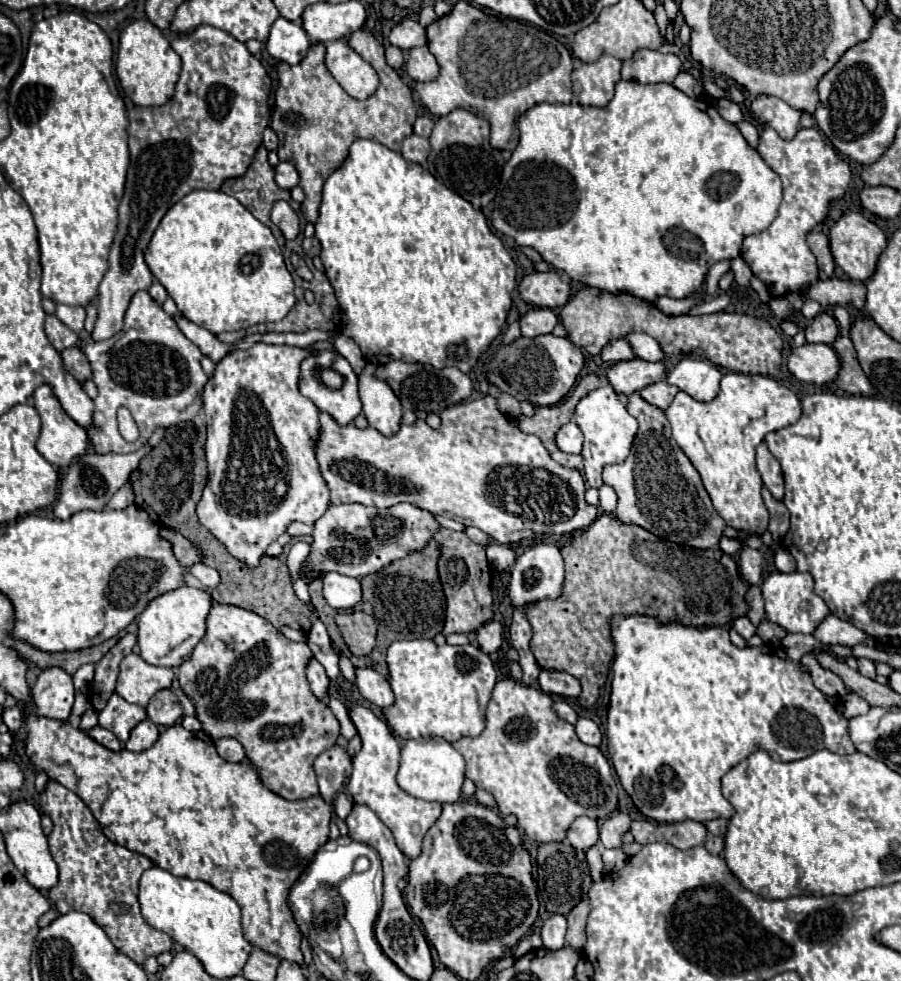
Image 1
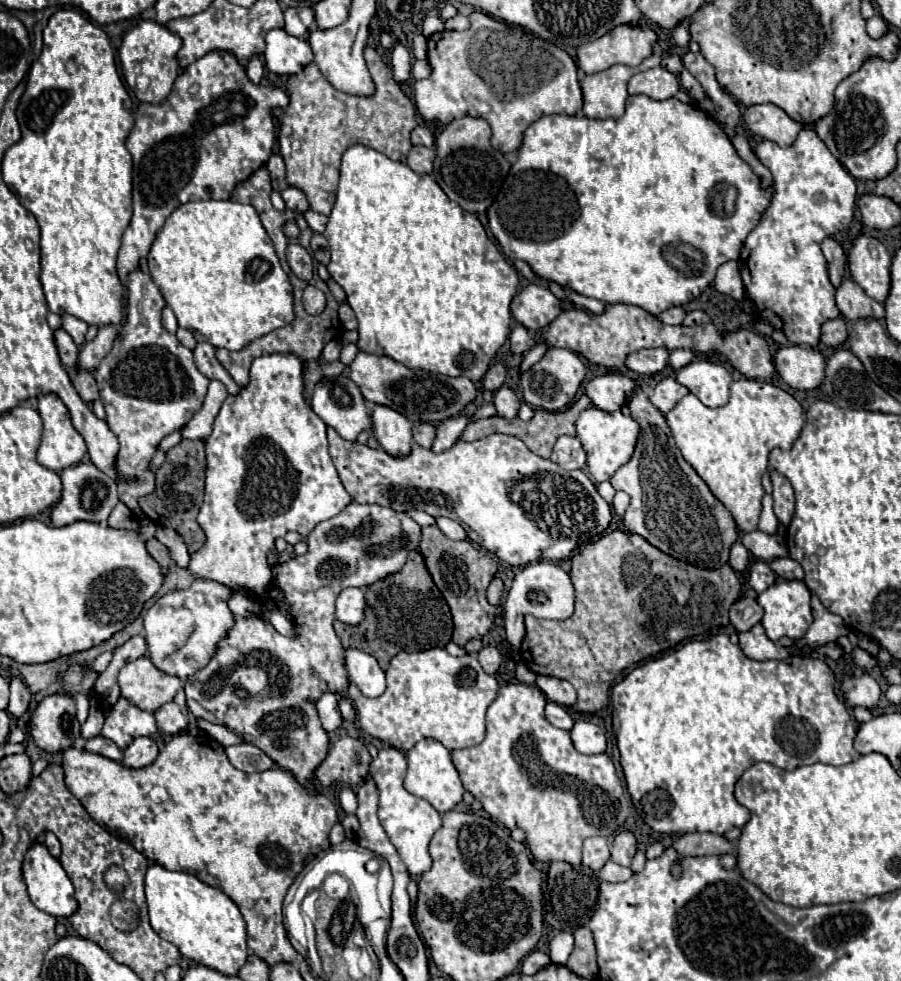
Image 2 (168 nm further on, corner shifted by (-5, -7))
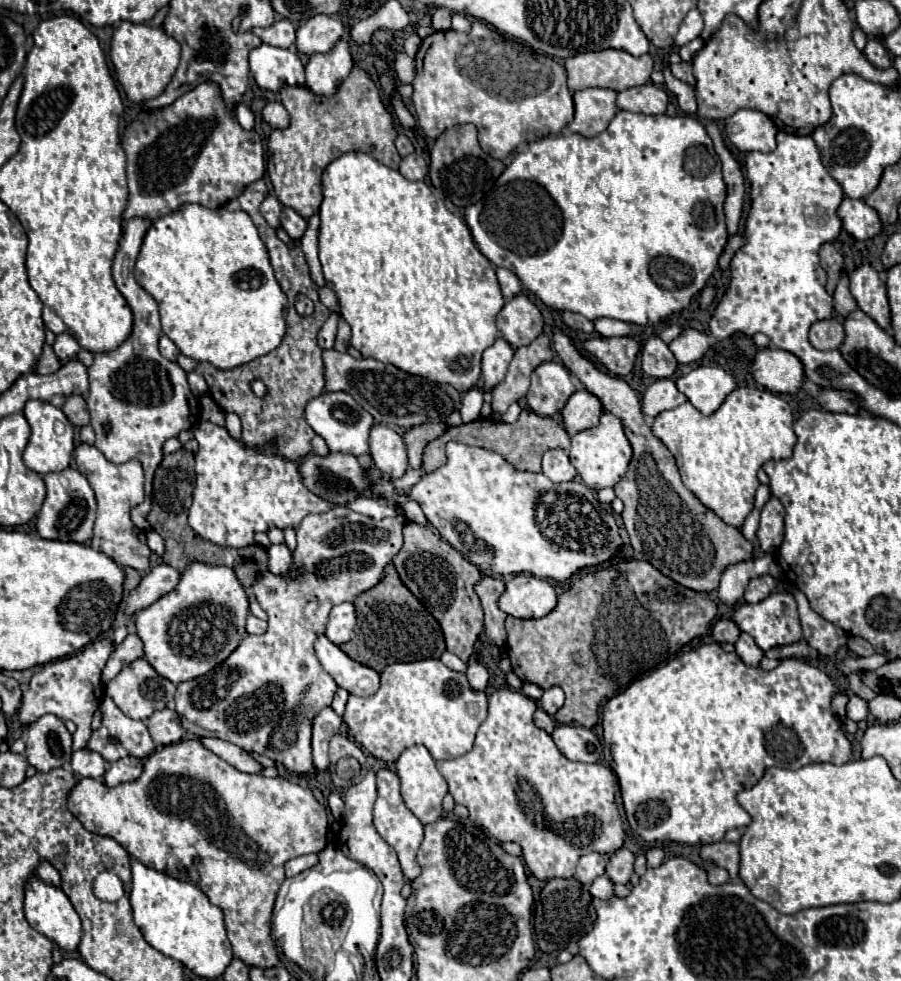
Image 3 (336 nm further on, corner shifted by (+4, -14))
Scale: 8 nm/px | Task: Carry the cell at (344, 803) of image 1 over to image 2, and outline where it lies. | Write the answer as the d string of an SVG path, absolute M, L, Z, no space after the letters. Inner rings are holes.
M343 788L341 794L339 794L339 804L341 804L345 814L355 814L355 810L357 810L357 796L355 796L355 792L351 788Z

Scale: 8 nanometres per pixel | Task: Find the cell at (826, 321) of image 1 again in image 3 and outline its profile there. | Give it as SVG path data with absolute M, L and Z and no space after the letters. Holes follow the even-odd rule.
M836 317L816 321L810 327L810 343L820 351L840 349L842 341L844 341L844 327Z

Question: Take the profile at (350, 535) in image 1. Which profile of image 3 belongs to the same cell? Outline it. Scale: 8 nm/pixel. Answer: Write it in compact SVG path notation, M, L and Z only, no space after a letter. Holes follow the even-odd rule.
M332 507L326 513L306 515L296 527L298 547L294 551L294 565L304 567L306 573L298 581L286 581L278 575L270 575L270 571L264 571L258 573L252 583L252 593L268 616L268 631L264 635L248 635L226 659L226 663L214 667L214 671L202 677L178 685L174 695L176 713L182 721L192 725L190 733L194 733L196 737L216 737L236 743L246 751L254 751L282 763L294 773L312 771L312 721L322 711L322 707L328 707L332 703L332 689L336 691L332 677L328 673L320 673L322 665L314 655L314 639L318 637L318 633L324 633L328 613L334 605L342 601L354 601L362 591L368 591L370 587L374 587L374 583L378 583L378 579L382 579L384 567L402 549L404 523L406 517L402 513L374 521L370 517L354 513L348 507Z

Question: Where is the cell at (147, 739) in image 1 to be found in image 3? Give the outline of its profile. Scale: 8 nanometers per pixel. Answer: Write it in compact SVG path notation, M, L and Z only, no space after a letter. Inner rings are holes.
M122 757L116 763L108 765L106 773L104 773L104 785L108 787L116 787L120 783L126 781L134 781L138 779L142 773L142 761L134 759L134 757Z

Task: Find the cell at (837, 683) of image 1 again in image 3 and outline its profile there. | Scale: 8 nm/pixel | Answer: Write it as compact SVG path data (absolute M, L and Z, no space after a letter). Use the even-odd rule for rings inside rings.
M850 695L850 701L846 705L846 717L852 721L864 721L868 715L868 705L864 699L860 699L858 695Z

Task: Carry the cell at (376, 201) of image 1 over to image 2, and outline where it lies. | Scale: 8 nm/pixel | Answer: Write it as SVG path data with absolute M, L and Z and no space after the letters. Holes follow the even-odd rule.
M361 144L351 146L343 154L339 174L341 176L339 176L335 204L329 214L327 228L325 228L323 236L329 240L329 246L331 246L331 262L329 262L327 270L329 270L331 278L345 290L347 302L353 308L357 322L359 322L357 348L367 354L393 358L411 370L439 372L445 376L467 376L467 378L479 382L483 378L483 374L487 372L489 364L493 362L497 350L509 338L509 328L511 328L509 304L511 304L513 296L517 294L517 286L519 286L517 270L507 262L505 256L501 256L499 248L489 240L489 236L487 236L485 228L481 226L481 222L477 220L477 216L463 212L463 208L457 202L453 202L431 176L427 176L427 174L419 176L407 164L395 162L395 160L387 158L385 154L381 154L369 146L361 146Z

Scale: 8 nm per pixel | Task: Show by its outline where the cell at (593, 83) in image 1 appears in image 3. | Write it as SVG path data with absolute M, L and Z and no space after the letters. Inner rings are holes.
M612 89L576 91L574 109L574 121L568 125L568 129L582 137L594 137L602 133L616 115L616 93Z

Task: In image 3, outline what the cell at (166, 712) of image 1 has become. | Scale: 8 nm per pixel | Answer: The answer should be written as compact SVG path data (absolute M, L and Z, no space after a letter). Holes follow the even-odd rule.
M162 709L162 711L154 711L152 717L146 721L150 735L156 743L160 745L170 745L170 743L178 743L184 735L184 729L180 725L180 717L176 715L176 711L172 709Z

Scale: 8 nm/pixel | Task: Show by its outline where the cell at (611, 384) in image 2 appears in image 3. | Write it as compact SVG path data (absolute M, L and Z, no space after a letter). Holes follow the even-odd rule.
M580 389L568 399L566 407L562 409L560 423L564 423L568 435L576 435L584 429L596 427L600 415L602 415L602 403L598 403L598 399L594 399L594 395L590 395L586 389Z

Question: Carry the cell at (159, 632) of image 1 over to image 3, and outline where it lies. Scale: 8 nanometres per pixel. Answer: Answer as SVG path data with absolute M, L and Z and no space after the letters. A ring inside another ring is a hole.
M192 561L180 573L180 581L174 591L162 595L156 603L136 613L136 631L138 631L138 637L144 641L144 653L146 653L148 663L162 677L178 685L178 683L196 679L200 675L206 675L210 669L214 669L216 665L220 665L234 653L240 641L248 635L246 633L246 609L250 613L246 589L230 567Z

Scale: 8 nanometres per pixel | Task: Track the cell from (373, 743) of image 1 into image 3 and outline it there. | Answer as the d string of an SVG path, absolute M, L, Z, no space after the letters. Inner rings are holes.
M380 769L376 775L378 775L378 799L374 805L374 825L376 825L378 833L386 839L386 843L390 843L390 847L394 847L394 851L398 853L402 871L420 871L420 867L416 863L416 853L424 839L424 825L406 807L402 795L400 795L398 775L392 773L390 769Z

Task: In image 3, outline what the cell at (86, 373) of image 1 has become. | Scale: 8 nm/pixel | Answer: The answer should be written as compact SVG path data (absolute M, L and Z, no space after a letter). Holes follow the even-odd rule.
M70 395L70 399L66 399L62 411L72 425L78 425L78 427L90 425L90 415L86 411L86 401L80 395Z

